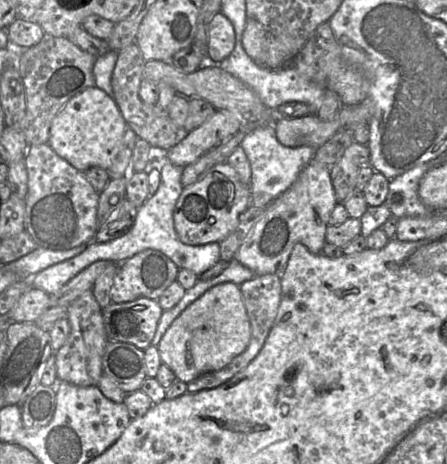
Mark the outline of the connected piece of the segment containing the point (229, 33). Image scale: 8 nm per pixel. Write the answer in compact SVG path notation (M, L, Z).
M218 12L209 24L207 60L210 64L219 64L227 58L235 47L235 30L230 20Z

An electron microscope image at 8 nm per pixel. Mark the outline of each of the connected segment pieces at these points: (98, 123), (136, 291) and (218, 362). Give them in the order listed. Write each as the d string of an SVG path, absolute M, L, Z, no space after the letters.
M96 86L88 87L73 96L53 118L48 144L59 157L81 172L91 167L108 170L127 127L113 97Z
M146 249L119 264L110 290L113 303L131 302L138 298L157 300L166 288L177 279L179 268L165 254Z
M225 282L206 291L191 303L169 326L157 348L161 363L184 383L221 370L243 353L250 343L250 320L240 286Z

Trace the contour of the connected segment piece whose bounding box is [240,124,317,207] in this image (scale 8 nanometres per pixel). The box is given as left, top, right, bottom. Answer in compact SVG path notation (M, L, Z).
M261 124L246 133L241 147L251 166L251 204L257 207L269 206L297 179L303 168L311 161L316 149L311 146L287 147L276 136L273 124Z

